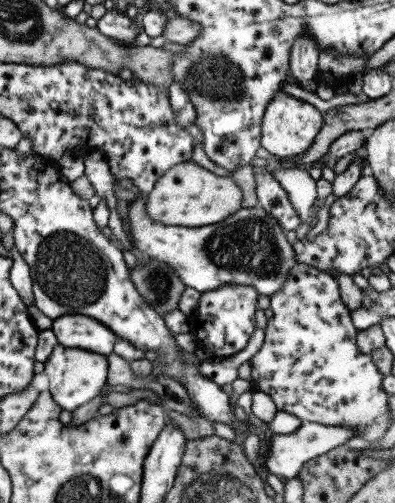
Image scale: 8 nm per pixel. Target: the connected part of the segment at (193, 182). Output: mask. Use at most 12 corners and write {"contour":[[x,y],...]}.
{"contour":[[174,165],[145,209],[154,223],[202,227],[243,208],[237,183]]}

